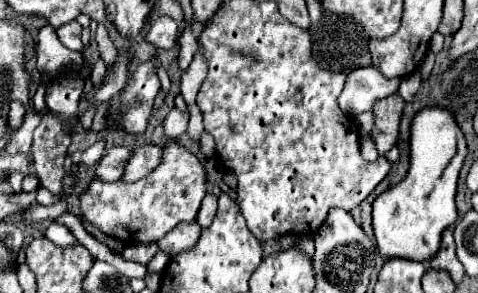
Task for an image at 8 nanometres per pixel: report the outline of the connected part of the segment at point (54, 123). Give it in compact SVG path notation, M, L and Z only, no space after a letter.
M46 113L42 123L34 131L32 143L32 161L40 179L50 193L58 195L64 179L64 157L70 145L72 125L68 129L62 127L56 115Z

